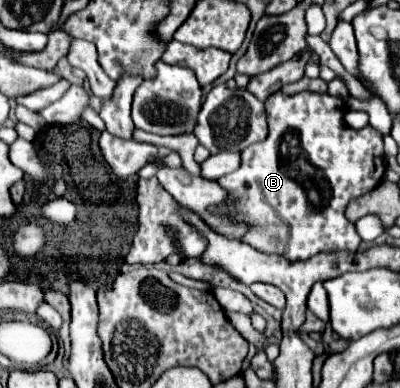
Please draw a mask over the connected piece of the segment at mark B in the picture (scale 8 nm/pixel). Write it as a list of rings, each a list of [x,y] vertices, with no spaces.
[[[276,92],[264,106],[268,114],[266,140],[244,148],[240,168],[218,180],[218,184],[230,192],[230,204],[222,210],[238,214],[250,226],[250,232],[242,242],[252,244],[266,254],[282,254],[288,260],[308,260],[324,250],[356,250],[360,236],[344,212],[350,200],[374,190],[384,178],[382,136],[372,126],[358,132],[346,128],[346,124],[342,124],[346,104],[328,92],[298,92],[294,96]]]

